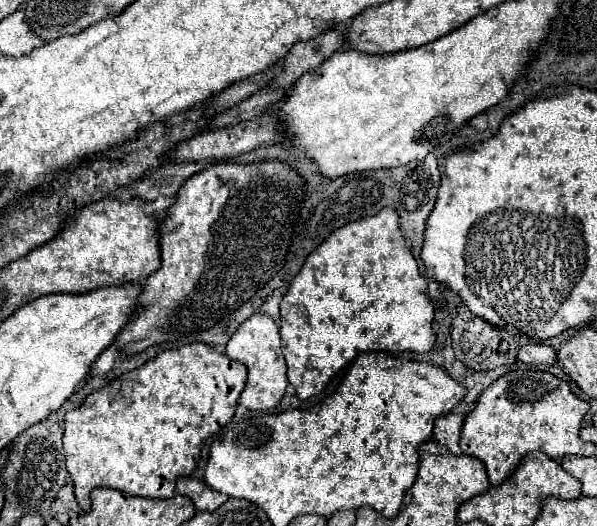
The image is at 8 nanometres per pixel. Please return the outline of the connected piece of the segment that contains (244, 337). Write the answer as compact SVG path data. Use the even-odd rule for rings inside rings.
M261 313L249 317L231 335L225 353L227 353L227 357L245 363L245 367L249 371L247 385L241 393L239 403L251 411L267 411L267 409L277 407L285 389L287 389L287 375L285 375L285 361L281 355L279 327L275 325L275 321L267 315L261 315Z

